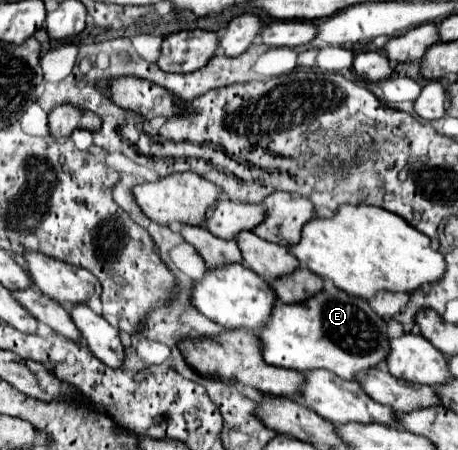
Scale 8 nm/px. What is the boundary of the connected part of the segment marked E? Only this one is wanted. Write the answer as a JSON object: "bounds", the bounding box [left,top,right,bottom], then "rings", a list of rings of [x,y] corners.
{"bounds":[258,285,388,381],"rings":[[[328,285],[322,293],[300,305],[276,303],[268,327],[258,333],[264,347],[264,361],[294,371],[328,369],[346,381],[356,381],[358,373],[378,367],[388,357],[388,323],[376,315],[368,301],[348,295]]]}

